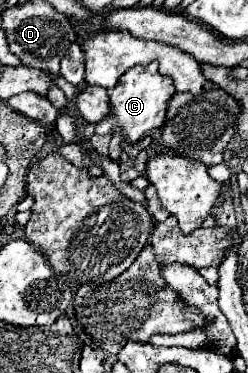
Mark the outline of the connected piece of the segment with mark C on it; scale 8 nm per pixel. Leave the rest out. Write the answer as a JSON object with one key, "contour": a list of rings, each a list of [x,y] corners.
{"contour":[[[153,61],[147,67],[137,65],[135,69],[129,69],[119,79],[119,83],[109,91],[109,95],[111,95],[111,115],[115,117],[115,123],[121,125],[123,133],[129,135],[131,143],[137,143],[149,131],[159,129],[165,123],[167,103],[175,95],[175,87],[173,87],[173,79],[161,75],[157,71],[157,61]]]}

